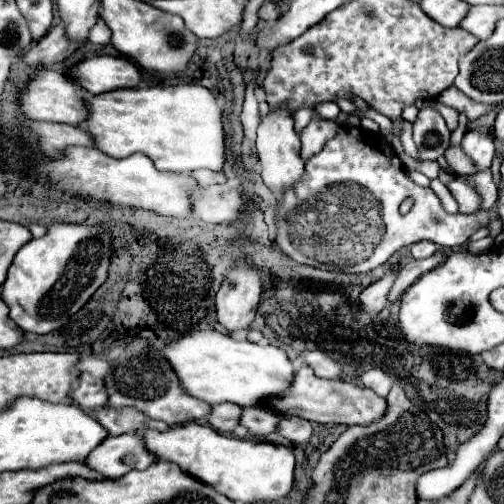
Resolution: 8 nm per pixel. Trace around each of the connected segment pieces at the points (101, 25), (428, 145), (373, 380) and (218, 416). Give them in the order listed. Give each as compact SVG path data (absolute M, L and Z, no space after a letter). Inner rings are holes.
M97 18L97 24L91 28L91 34L89 34L89 40L93 44L109 44L111 39L111 30L107 27L107 24Z
M425 100L425 108L419 110L417 120L413 122L413 140L419 152L419 160L437 160L449 148L449 130L445 120L437 110L431 108L431 102Z
M379 368L367 370L367 372L361 376L361 380L363 380L363 386L365 386L365 388L371 388L377 396L383 396L383 398L389 394L389 390L391 390L391 386L393 386L393 378L391 378L387 372L379 370Z
M217 404L217 406L213 406L207 420L213 430L217 430L221 434L231 434L239 426L239 414L241 414L241 406Z

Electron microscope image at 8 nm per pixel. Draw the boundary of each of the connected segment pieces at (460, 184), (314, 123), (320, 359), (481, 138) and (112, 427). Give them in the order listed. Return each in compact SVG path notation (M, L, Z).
M455 176L455 178L449 182L447 188L449 188L449 192L453 194L453 198L457 200L461 214L473 214L473 212L477 212L477 208L479 208L479 204L481 204L481 198L479 198L477 192L465 182L463 176Z
M313 116L311 122L301 132L301 156L303 156L303 160L317 154L325 146L325 142L335 138L337 132L339 132L339 122Z
M319 350L305 352L303 354L303 362L305 364L313 364L311 368L313 368L315 376L319 376L319 378L329 378L329 380L341 378L341 366L333 358L329 358L327 354L323 354Z
M487 128L469 130L461 142L461 148L473 160L477 172L483 172L491 166L493 156L495 156L495 144L493 144L491 130Z
M109 406L95 410L95 420L109 430L109 434L131 434L143 428L155 428L155 430L167 430L169 426L159 420L151 420L145 414L139 414L139 410L111 410Z

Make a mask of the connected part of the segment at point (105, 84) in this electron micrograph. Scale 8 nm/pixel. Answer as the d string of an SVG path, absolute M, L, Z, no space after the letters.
M95 56L81 60L75 66L73 78L89 94L103 94L117 88L135 88L141 80L141 74L139 68L127 58Z

